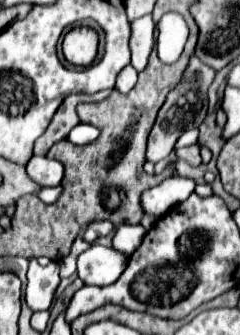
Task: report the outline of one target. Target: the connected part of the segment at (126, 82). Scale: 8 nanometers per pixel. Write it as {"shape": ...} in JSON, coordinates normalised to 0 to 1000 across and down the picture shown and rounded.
{"shape":[[[538,191],[521,209],[504,209],[496,215],[496,227],[488,227],[488,269],[496,275],[538,275],[538,263],[554,263],[554,251],[571,245],[571,209]]]}

